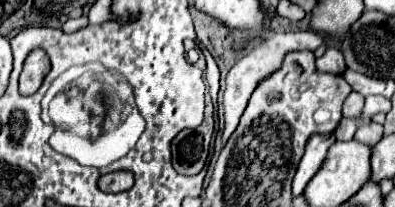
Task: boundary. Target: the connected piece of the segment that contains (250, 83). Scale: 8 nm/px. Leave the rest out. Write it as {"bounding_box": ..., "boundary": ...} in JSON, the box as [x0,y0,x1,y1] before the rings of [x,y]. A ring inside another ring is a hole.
{"bounding_box":[223,31,325,141],"boundary":[[[295,31],[295,33],[275,33],[267,39],[263,39],[251,53],[247,53],[243,59],[239,59],[231,71],[227,73],[227,87],[223,93],[223,105],[225,105],[225,129],[223,129],[223,141],[227,141],[231,137],[231,133],[235,131],[239,117],[243,115],[251,93],[255,91],[255,87],[269,75],[273,75],[279,67],[281,61],[285,59],[285,55],[289,51],[315,51],[321,43],[325,41],[325,35],[317,35],[317,31]]]}

